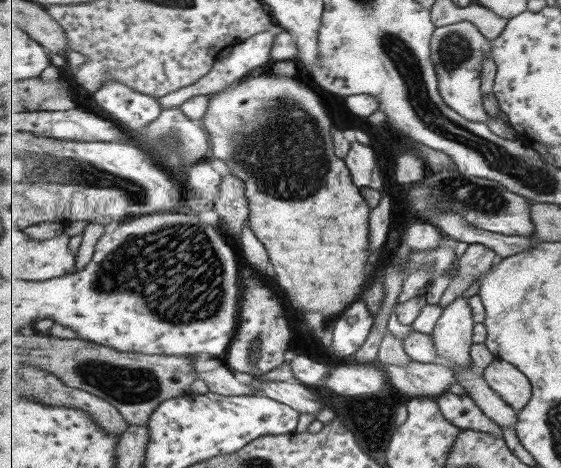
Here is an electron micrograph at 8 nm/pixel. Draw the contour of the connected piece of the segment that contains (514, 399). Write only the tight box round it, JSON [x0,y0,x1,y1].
[482,358,532,411]

